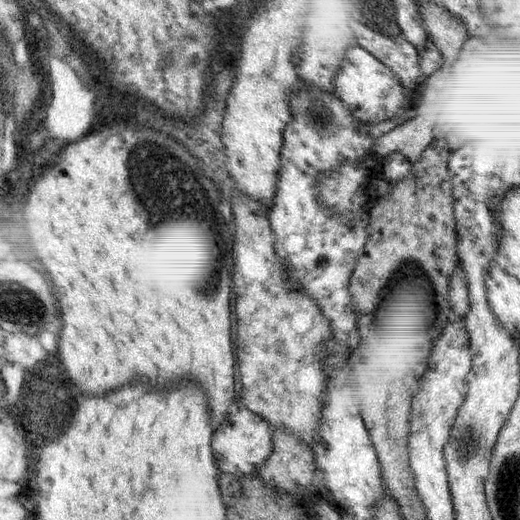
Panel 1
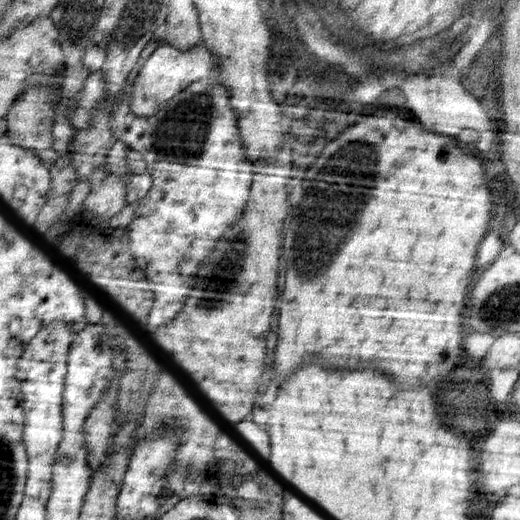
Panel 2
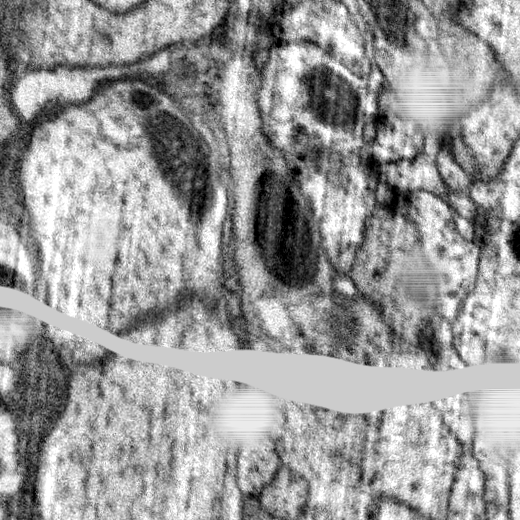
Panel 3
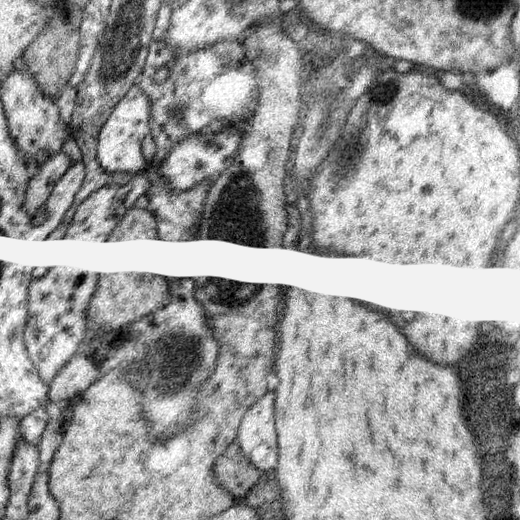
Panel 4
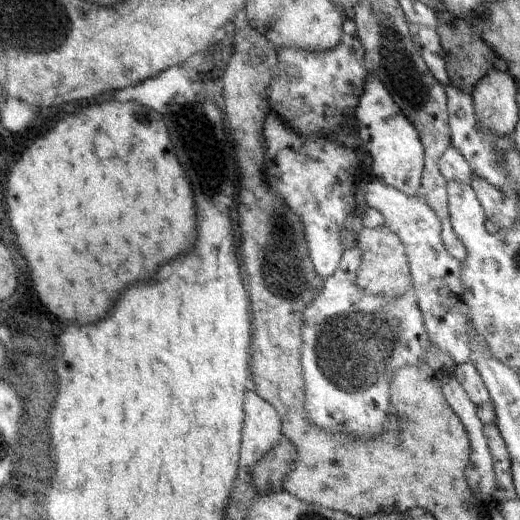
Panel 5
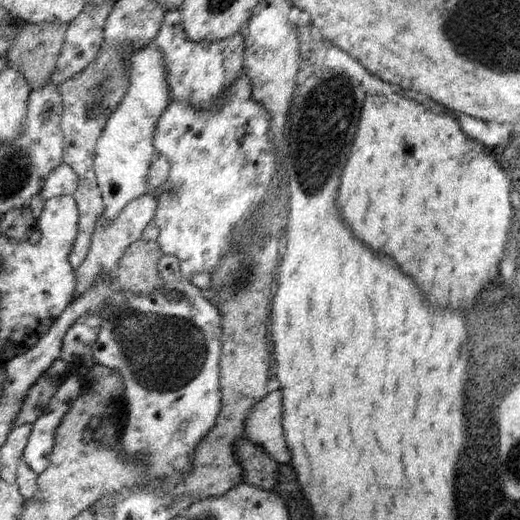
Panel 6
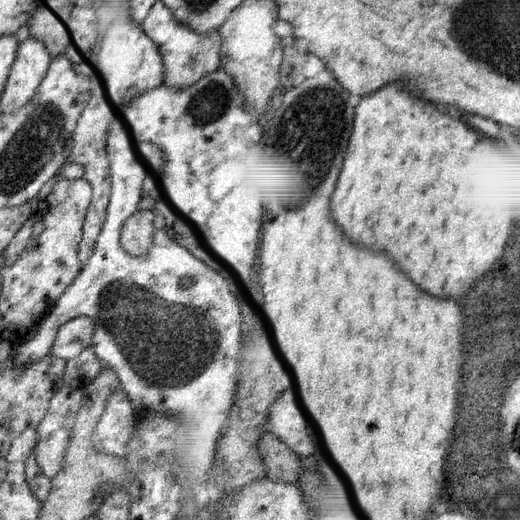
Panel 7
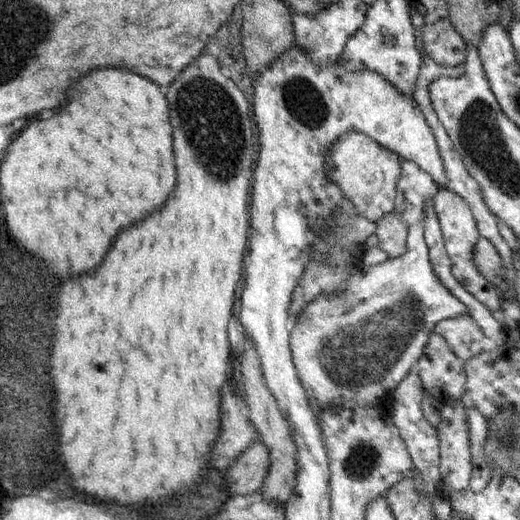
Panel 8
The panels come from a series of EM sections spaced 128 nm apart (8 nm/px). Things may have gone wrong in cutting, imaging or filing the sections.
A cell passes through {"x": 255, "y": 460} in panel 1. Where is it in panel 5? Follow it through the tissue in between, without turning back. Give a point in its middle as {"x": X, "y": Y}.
{"x": 261, "y": 428}

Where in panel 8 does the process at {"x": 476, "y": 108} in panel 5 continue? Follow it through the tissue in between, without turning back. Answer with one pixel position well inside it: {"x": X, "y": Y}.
{"x": 515, "y": 96}

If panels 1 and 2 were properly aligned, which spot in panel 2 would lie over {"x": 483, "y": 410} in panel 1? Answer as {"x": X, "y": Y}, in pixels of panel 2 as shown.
{"x": 45, "y": 393}

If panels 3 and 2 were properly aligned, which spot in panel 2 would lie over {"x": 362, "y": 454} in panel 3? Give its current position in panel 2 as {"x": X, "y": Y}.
{"x": 168, "y": 411}

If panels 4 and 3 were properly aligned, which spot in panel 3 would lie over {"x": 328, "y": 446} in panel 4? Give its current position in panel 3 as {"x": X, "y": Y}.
{"x": 189, "y": 461}

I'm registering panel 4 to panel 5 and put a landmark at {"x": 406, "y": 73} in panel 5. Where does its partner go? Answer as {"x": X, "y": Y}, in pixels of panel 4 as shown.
{"x": 109, "y": 63}

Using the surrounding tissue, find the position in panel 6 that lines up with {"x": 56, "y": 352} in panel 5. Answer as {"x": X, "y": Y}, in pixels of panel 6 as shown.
{"x": 466, "y": 353}

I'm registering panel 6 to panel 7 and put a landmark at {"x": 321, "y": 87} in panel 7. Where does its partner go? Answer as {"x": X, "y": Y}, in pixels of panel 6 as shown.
{"x": 332, "y": 69}

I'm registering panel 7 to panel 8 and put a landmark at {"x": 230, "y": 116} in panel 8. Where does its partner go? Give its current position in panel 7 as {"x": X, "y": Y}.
{"x": 285, "y": 124}

